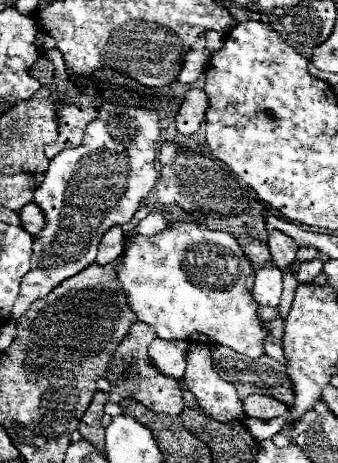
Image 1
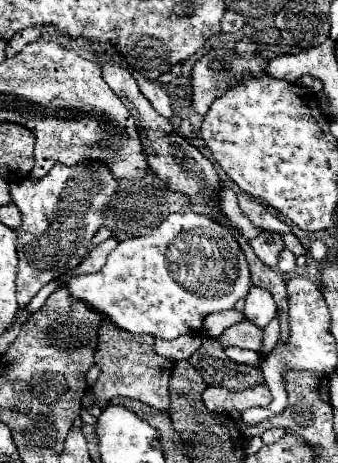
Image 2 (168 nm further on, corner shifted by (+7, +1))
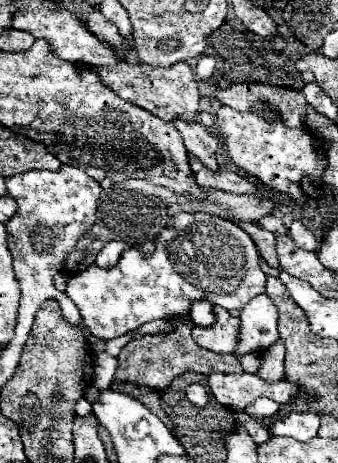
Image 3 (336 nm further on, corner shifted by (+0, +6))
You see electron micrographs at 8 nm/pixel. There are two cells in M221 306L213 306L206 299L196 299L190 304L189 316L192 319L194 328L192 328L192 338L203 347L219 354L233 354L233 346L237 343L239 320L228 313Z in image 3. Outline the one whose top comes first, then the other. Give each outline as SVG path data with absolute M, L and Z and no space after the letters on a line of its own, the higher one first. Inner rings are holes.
M196 299L190 304L190 319L199 326L210 326L213 323L213 304L206 299Z
M213 306L213 323L210 326L194 324L192 338L203 347L219 354L233 354L237 343L239 320L221 306Z

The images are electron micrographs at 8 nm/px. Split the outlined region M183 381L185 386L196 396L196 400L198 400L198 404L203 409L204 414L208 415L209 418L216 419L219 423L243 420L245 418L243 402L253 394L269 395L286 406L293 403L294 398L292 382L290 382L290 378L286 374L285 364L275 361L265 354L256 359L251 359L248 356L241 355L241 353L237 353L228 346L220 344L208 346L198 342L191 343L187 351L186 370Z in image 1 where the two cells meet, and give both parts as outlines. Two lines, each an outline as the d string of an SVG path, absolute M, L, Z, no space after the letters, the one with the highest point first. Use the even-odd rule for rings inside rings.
M198 342L190 344L187 351L183 381L185 386L196 396L200 408L209 418L216 419L219 423L228 423L228 421L243 420L245 418L243 402L240 401L236 388L232 383L223 381L216 373L212 365L211 351L208 345Z
M212 344L209 346L211 351L212 365L223 381L232 383L241 402L253 394L269 395L277 399L286 406L293 403L294 394L292 392L292 382L286 374L285 364L275 361L268 355L261 355L256 359L241 355L228 346Z

